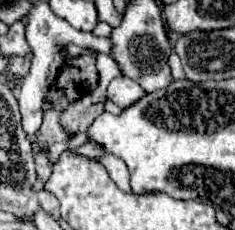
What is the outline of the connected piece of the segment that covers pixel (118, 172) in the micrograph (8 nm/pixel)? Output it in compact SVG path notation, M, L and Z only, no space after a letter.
M104 152L102 156L95 157L94 159L100 161L100 163L104 165L106 170L108 170L110 178L118 184L120 190L124 190L124 192L132 192L132 188L130 188L130 174L128 174L128 168L126 168L126 164L124 164L120 158L116 158L116 156Z

